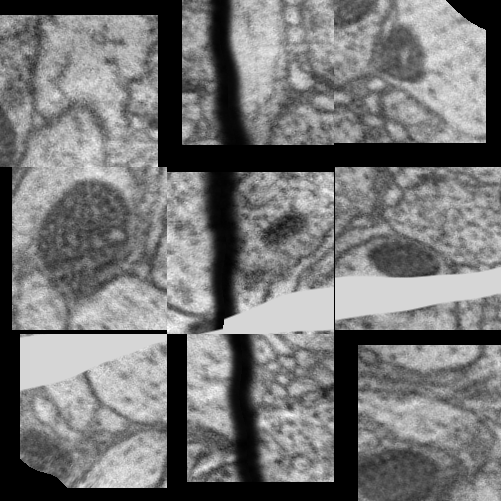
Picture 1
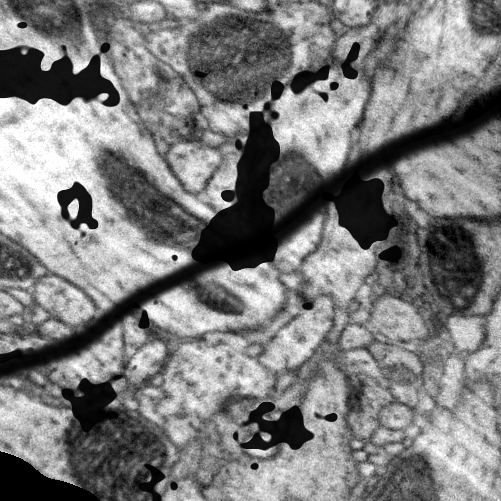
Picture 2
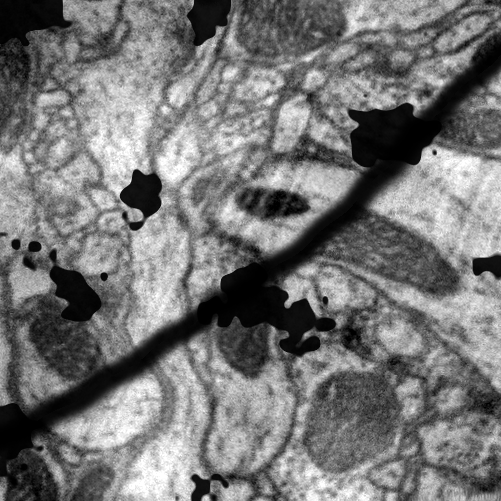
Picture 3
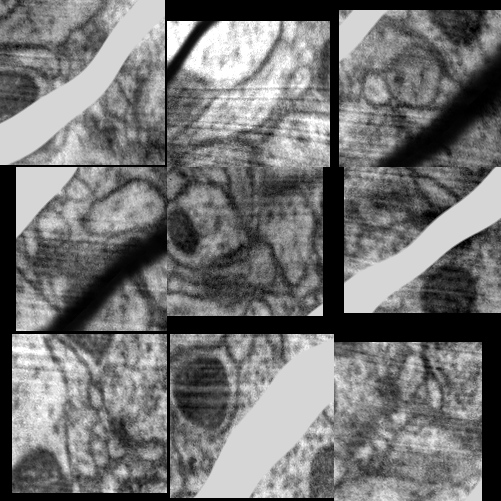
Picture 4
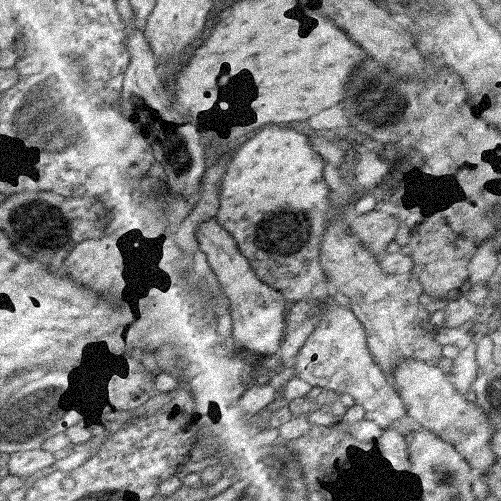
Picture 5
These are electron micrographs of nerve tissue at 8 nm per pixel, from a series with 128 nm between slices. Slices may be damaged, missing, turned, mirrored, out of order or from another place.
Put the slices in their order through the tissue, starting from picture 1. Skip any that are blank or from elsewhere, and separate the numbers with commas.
1, 4, 5, 3, 2

